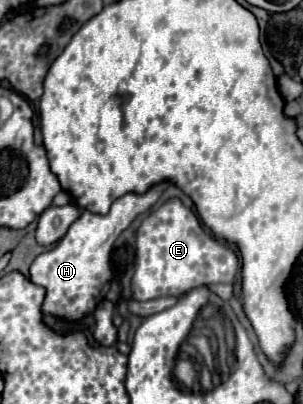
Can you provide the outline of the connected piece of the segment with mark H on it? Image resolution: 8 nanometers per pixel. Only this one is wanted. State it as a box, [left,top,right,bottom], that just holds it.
[29,183,167,321]

